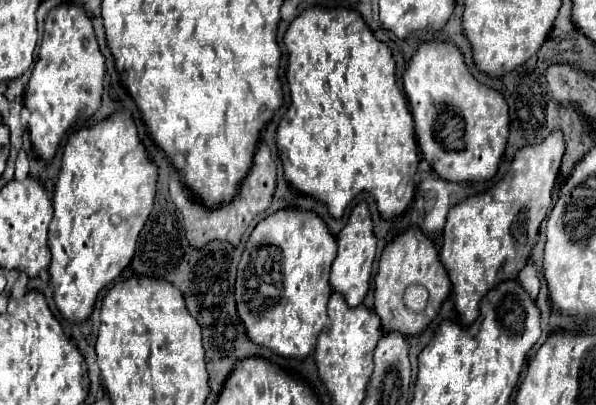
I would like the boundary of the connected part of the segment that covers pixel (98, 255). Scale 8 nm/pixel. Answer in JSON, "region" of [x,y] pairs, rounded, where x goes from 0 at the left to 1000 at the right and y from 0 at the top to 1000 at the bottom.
{"region":[[[198,274],[188,289],[168,299],[154,319],[134,319],[117,333],[104,412],[91,472],[91,541],[81,570],[81,610],[87,625],[84,699],[91,709],[91,743],[107,788],[134,798],[144,793],[158,763],[164,723],[181,709],[221,644],[225,610],[238,556],[245,551],[262,472],[265,417],[252,398],[242,358],[232,343],[228,309],[218,274]]]}

